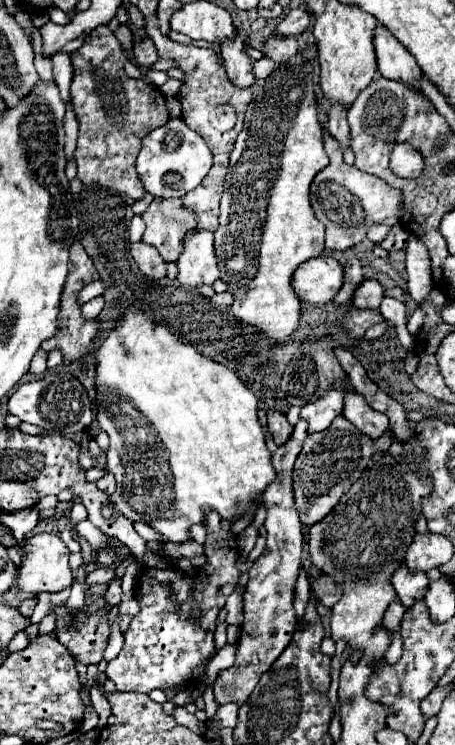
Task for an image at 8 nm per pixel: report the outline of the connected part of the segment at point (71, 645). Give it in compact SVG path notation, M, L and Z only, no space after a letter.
M90 585L90 593L92 593L92 605L88 609L82 609L80 613L70 613L66 609L66 605L60 605L54 609L58 623L56 623L56 639L70 651L70 655L78 661L82 661L84 665L90 663L98 663L102 659L102 653L108 645L108 635L110 635L110 625L108 625L108 609L104 603L104 593L106 593L106 585Z

